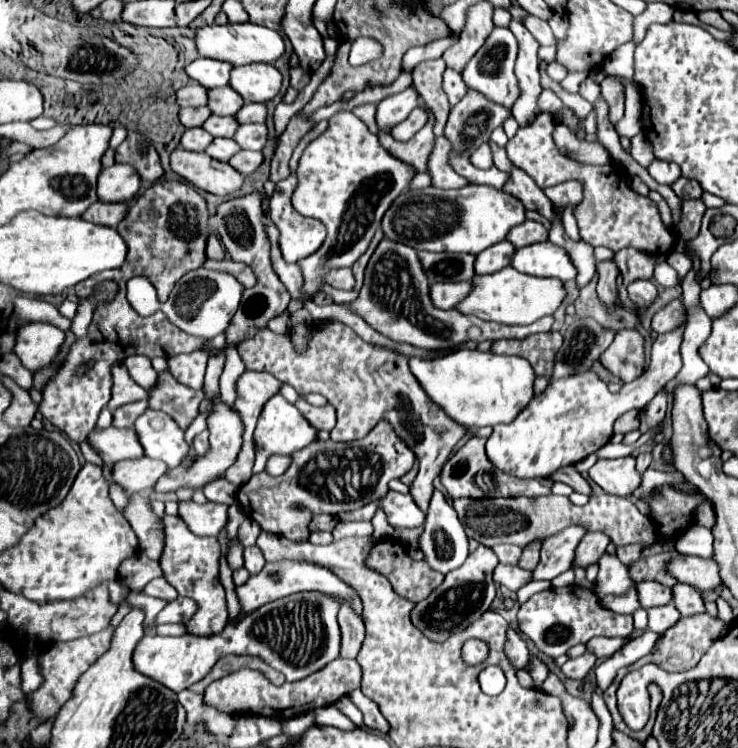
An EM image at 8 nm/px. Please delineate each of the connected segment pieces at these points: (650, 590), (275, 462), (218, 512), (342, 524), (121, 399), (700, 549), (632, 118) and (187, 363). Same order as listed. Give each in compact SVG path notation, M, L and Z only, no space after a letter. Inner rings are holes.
M639 582L635 584L639 602L643 608L653 608L653 606L665 606L671 602L671 588L659 584L659 582Z
M273 454L267 458L267 466L265 466L265 472L267 474L273 474L273 476L279 476L287 470L291 458L289 456L279 456L279 454Z
M187 500L179 502L179 518L189 526L193 534L217 536L227 522L227 506L213 502L199 506L193 500Z
M339 520L333 536L345 538L345 536L373 536L373 524L371 522L351 522L351 520Z
M123 362L113 364L111 374L113 374L113 396L107 404L107 408L111 412L117 410L123 404L131 404L131 402L147 398L147 390L131 380L131 376L127 374L127 368L125 368Z
M693 526L687 530L687 534L683 534L677 542L675 548L681 554L689 554L689 556L707 556L711 558L713 554L713 534L709 528L703 526Z
M619 78L619 82L625 88L625 116L615 126L615 130L619 132L619 136L633 138L641 132L641 96L639 90L627 78Z
M195 350L191 354L179 354L177 358L167 358L171 374L185 386L191 386L195 390L203 388L203 376L205 376L205 364L209 360L209 352Z

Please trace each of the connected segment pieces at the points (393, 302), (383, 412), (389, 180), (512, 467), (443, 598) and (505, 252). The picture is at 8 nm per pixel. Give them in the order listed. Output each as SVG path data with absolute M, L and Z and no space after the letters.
M383 238L373 252L367 268L365 282L359 290L359 296L353 302L343 302L351 312L361 316L373 330L387 336L393 342L405 342L423 350L449 350L463 342L481 342L481 340L499 340L499 338L525 338L539 330L529 330L527 326L507 326L497 322L487 322L477 316L461 314L459 310L439 310L431 306L429 296L429 278L423 274L417 250L391 242Z
M333 320L323 322L323 324L319 324L319 328L313 330L309 348L303 354L295 352L289 336L279 336L279 334L271 332L269 328L261 330L255 338L241 342L237 346L237 350L239 350L247 370L269 372L277 380L293 386L299 396L303 396L307 392L317 392L317 394L325 396L327 402L337 410L337 426L331 432L331 438L335 442L359 440L379 422L379 418L389 416L393 428L397 430L397 436L403 438L409 444L409 448L415 452L415 456L419 460L419 474L411 482L409 494L413 496L417 506L421 506L421 510L427 512L427 506L429 506L429 500L431 500L431 494L433 494L433 480L435 480L435 476L439 476L441 466L449 458L455 444L469 432L469 428L465 428L465 426L457 424L455 420L447 418L447 414L439 406L435 406L435 402L431 402L431 398L427 398L425 390L419 386L417 378L411 374L411 370L407 366L407 360L409 360L407 356L395 354L395 352L385 350L385 348L371 346L371 344L363 342L349 326L345 326L341 322L333 322Z
M351 112L335 114L329 120L327 132L307 146L297 168L299 184L293 192L293 206L299 214L323 222L327 228L327 238L315 254L297 262L303 272L303 288L301 298L291 300L288 305L291 314L321 292L329 270L349 268L355 264L355 260L367 250L383 214L409 186L413 174L413 168L393 158L379 144L377 136L371 134L367 126Z
M687 316L677 330L657 336L647 370L637 380L623 386L617 394L611 394L593 370L587 370L587 374L571 374L571 378L551 380L549 386L535 396L511 424L497 424L493 428L485 448L491 464L515 478L551 478L555 470L577 464L585 456L603 448L613 436L613 422L627 410L645 408L645 404L649 404L655 394L681 370L679 346L685 324Z
M479 546L465 564L445 576L445 580L431 590L431 594L423 600L417 602L415 608L411 610L411 622L431 640L435 642L445 642L453 632L465 630L471 622L479 620L485 610L489 610L493 598L495 598L495 586L493 586L493 570L499 564L491 548Z
M507 240L483 250L483 254L479 254L477 260L475 260L477 276L493 274L493 272L509 266L511 264L511 254L515 254L515 246L511 246L511 242L507 242Z

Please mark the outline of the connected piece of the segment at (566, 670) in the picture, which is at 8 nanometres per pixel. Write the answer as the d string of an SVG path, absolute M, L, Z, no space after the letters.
M585 652L583 656L579 658L573 658L573 660L567 660L563 666L561 666L561 672L567 676L567 678L573 678L573 680L581 680L583 676L587 676L591 672L591 668L595 666L595 656Z

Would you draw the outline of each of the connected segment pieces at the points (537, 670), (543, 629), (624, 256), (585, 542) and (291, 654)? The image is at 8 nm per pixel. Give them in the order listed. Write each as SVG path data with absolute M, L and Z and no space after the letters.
M531 658L533 660L533 670L531 670L531 678L533 678L533 682L535 682L535 688L539 688L541 686L541 682L547 678L547 666L541 662L541 660L537 660L537 658Z
M579 586L567 588L549 588L525 602L519 608L519 630L535 642L535 646L549 658L565 654L575 644L585 644L593 636L629 636L633 632L633 616L617 614L599 604L599 598L593 590Z
M635 248L615 252L615 262L621 270L625 286L631 284L633 280L639 280L639 278L651 280L655 266L663 260L665 260L665 256L649 256L647 252L635 250Z
M591 532L591 534L585 534L579 542L579 546L575 548L575 560L573 560L573 566L579 566L579 568L587 568L591 564L597 564L599 558L603 556L605 548L609 544L609 538L601 532Z
M301 592L287 598L269 602L251 614L241 616L241 620L227 622L219 634L197 638L195 634L185 634L179 638L171 636L151 636L147 634L135 648L133 662L135 668L171 688L181 692L191 684L199 682L209 674L215 662L227 654L247 654L257 656L271 668L279 670L287 682L303 680L309 674L325 668L329 662L339 658L341 630L337 624L337 612L341 602L319 592Z

